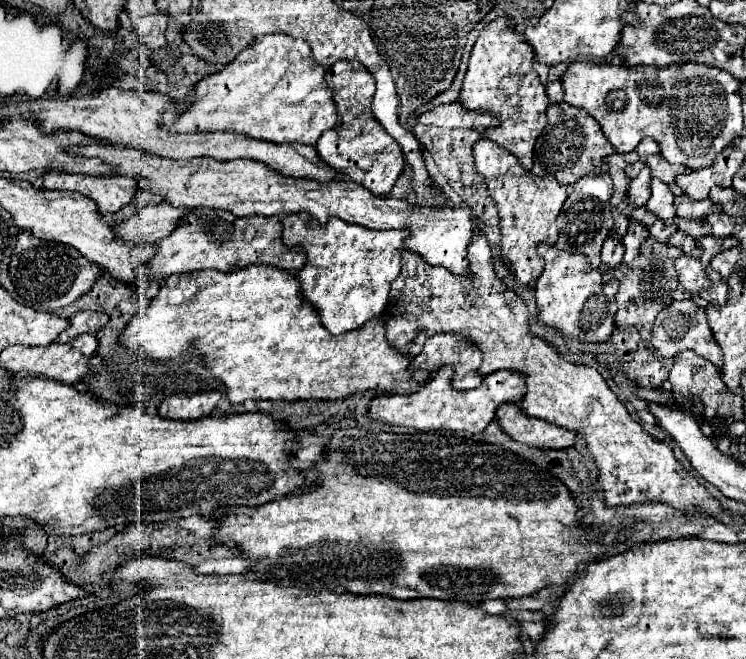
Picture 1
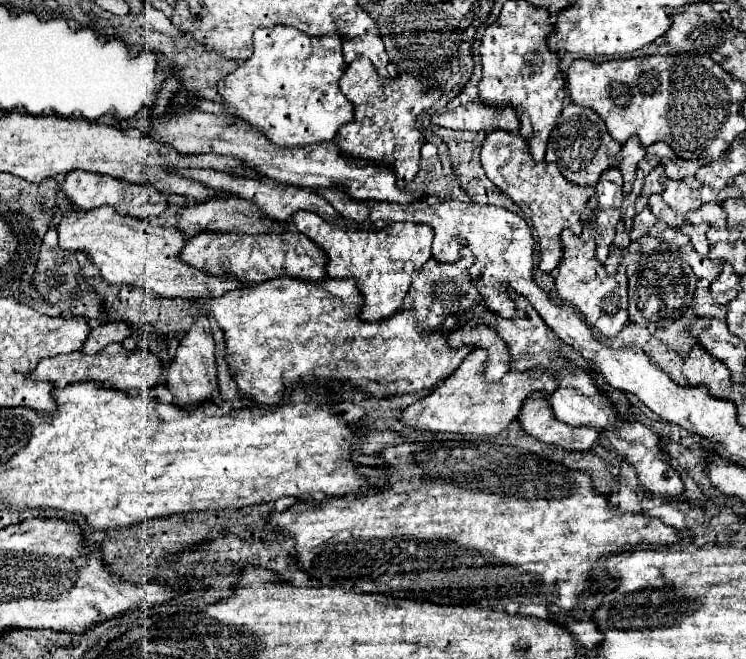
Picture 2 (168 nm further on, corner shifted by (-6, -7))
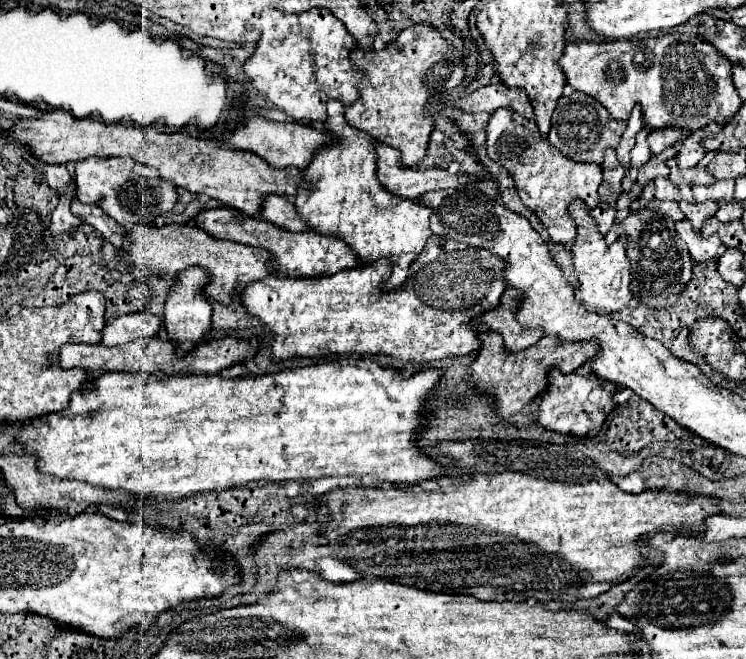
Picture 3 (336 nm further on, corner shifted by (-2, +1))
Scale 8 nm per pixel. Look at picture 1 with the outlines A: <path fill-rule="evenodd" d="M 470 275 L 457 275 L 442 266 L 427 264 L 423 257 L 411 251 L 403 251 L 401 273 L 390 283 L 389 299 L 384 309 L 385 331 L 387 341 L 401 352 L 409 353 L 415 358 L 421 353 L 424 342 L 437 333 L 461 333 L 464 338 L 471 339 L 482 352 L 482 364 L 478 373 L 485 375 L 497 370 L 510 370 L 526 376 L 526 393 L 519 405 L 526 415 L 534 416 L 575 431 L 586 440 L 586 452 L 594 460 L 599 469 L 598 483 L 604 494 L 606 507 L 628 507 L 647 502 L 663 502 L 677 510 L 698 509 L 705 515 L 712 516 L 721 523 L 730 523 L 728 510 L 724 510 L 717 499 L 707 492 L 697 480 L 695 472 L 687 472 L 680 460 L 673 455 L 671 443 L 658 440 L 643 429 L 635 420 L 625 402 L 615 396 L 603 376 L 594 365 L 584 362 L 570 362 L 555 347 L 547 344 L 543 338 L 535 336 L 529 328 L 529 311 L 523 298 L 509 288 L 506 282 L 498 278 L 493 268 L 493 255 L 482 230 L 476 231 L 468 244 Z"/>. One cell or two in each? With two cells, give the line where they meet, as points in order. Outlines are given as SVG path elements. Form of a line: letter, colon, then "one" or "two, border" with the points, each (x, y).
A: one

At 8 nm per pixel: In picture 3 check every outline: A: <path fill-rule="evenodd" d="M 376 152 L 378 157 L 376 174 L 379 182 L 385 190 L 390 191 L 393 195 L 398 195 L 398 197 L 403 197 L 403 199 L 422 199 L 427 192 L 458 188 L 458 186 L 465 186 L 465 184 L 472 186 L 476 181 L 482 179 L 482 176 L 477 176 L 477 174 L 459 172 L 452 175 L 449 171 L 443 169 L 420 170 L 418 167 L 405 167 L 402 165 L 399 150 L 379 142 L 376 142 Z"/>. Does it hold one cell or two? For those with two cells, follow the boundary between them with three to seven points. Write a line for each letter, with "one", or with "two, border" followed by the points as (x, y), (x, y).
A: one

